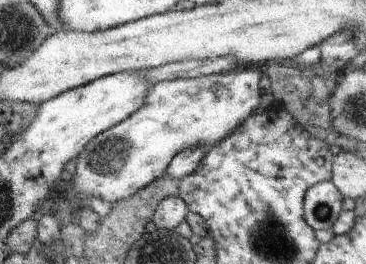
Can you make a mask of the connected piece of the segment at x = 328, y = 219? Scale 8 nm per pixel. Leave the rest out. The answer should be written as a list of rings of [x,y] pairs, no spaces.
[[[331,180],[312,185],[304,197],[304,218],[309,227],[328,230],[343,211],[343,199]]]

